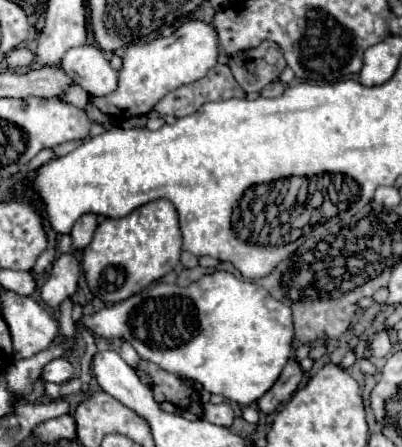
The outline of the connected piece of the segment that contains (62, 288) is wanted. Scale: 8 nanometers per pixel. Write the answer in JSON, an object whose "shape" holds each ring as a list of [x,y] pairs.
{"shape":[[[66,253],[54,261],[50,277],[42,285],[40,295],[42,295],[44,303],[50,305],[56,313],[58,313],[60,301],[74,295],[76,285],[78,285],[78,273],[80,273],[80,265],[72,255]]]}

